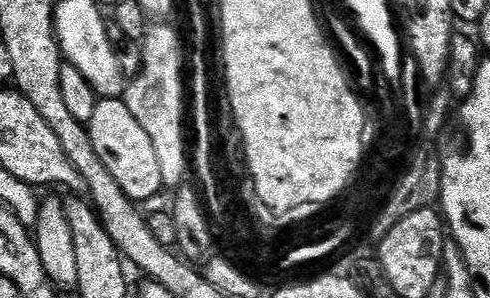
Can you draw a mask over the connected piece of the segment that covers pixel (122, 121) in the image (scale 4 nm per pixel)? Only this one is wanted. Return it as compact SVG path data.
M122 97L100 98L93 120L89 123L93 148L97 148L97 156L101 156L101 164L109 168L113 180L121 184L125 196L129 196L136 204L144 204L154 196L158 190L164 189L161 180L161 168L157 164L157 152L153 152L153 140L137 124L137 116L129 112Z

